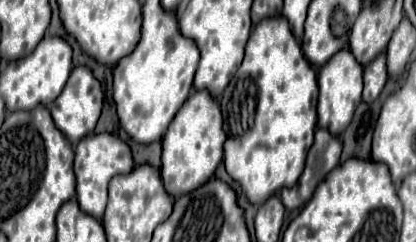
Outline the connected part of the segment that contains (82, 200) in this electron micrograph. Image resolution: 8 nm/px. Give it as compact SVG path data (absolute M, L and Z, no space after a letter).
M89 134L75 150L75 174L77 174L77 200L83 212L101 220L107 206L107 184L117 174L129 174L133 170L133 156L129 146L113 134Z

